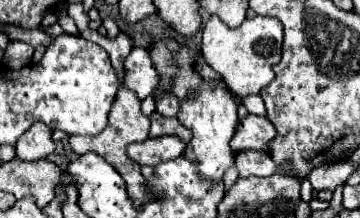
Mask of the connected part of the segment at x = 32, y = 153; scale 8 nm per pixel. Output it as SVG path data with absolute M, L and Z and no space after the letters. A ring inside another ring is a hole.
M44 123L32 125L16 143L16 155L24 161L46 159L54 153L56 145L52 141L52 129Z

